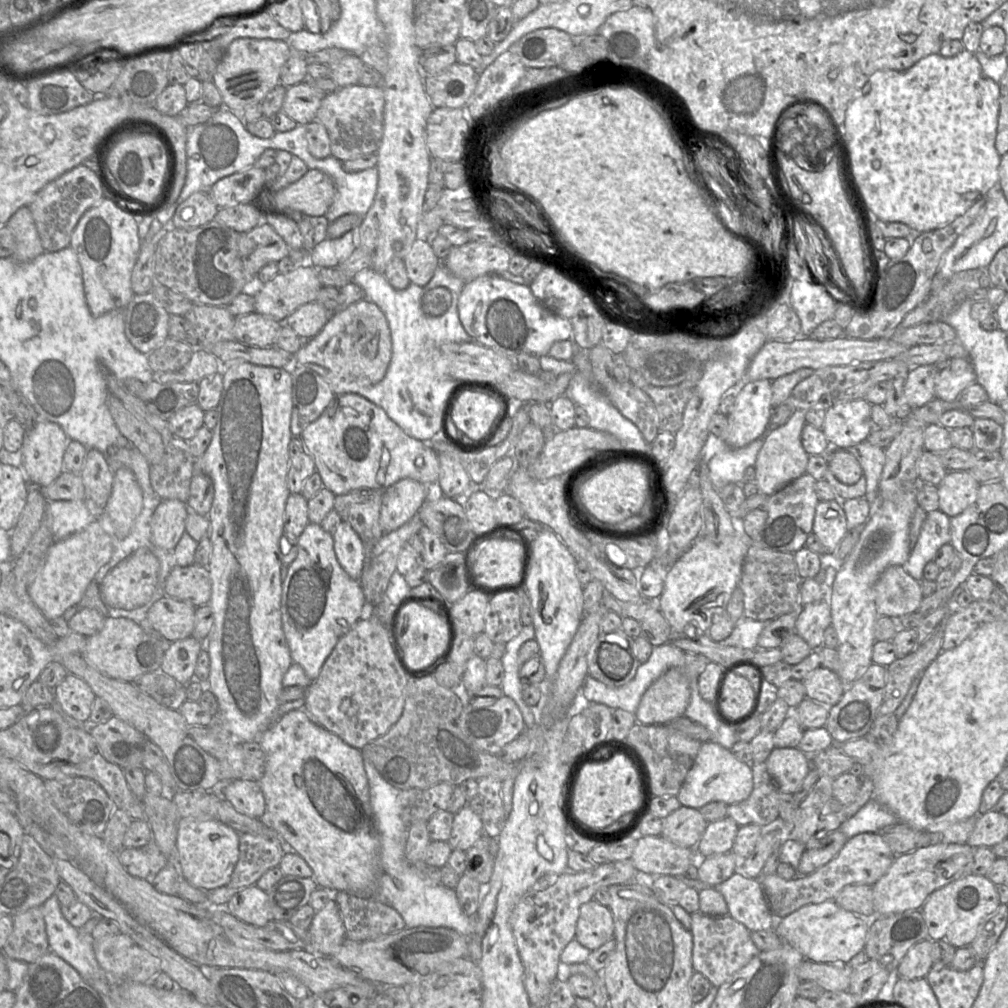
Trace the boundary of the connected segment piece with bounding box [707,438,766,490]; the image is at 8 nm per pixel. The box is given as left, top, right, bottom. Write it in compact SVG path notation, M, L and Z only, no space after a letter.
M757 438L748 445L740 448L726 447L716 453L708 462L710 480L718 490L728 483L744 484L744 472L754 466L757 455L766 438Z

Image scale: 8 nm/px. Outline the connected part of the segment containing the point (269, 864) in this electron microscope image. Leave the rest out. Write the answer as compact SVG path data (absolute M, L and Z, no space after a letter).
M239 833L239 858L227 885L236 890L254 885L290 851L291 847L279 837Z

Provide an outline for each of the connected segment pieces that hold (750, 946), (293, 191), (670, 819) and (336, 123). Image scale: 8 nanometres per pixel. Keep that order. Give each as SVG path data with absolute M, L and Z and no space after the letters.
M695 912L691 914L691 930L693 969L703 974L715 987L725 983L760 952L751 938L751 931L730 915L709 916Z
M309 169L297 182L277 192L263 188L256 208L265 217L294 211L319 217L326 214L333 203L335 193L334 182L328 175L316 169Z
M681 806L662 819L661 836L685 848L695 848L708 822L699 809Z
M349 85L327 93L315 120L323 124L330 138L331 155L340 161L376 153L384 129L385 96L382 86Z

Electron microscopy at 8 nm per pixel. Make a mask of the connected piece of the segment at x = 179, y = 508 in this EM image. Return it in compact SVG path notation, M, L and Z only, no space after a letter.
M169 499L160 502L150 518L151 543L165 550L174 549L182 535L186 532L185 520L189 511L187 503L178 499Z

